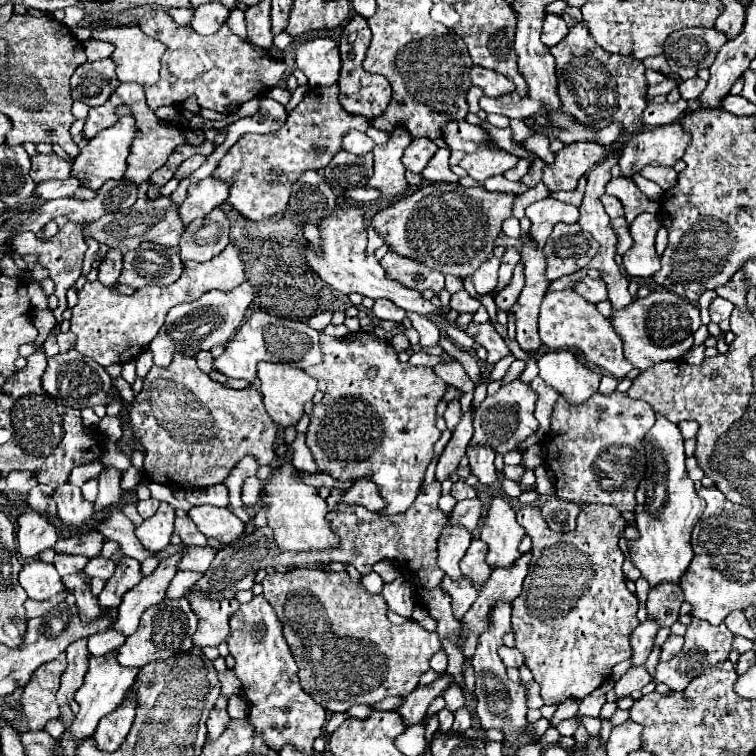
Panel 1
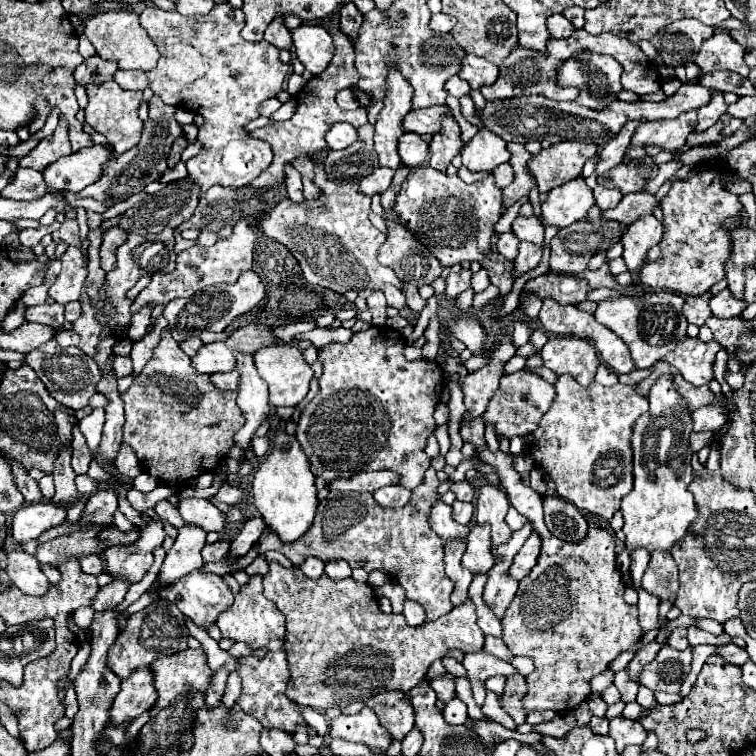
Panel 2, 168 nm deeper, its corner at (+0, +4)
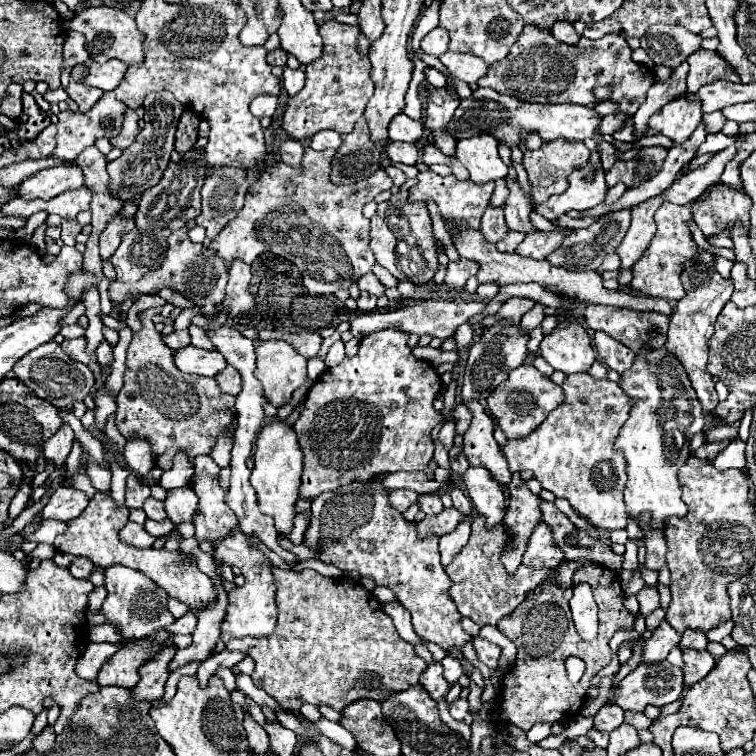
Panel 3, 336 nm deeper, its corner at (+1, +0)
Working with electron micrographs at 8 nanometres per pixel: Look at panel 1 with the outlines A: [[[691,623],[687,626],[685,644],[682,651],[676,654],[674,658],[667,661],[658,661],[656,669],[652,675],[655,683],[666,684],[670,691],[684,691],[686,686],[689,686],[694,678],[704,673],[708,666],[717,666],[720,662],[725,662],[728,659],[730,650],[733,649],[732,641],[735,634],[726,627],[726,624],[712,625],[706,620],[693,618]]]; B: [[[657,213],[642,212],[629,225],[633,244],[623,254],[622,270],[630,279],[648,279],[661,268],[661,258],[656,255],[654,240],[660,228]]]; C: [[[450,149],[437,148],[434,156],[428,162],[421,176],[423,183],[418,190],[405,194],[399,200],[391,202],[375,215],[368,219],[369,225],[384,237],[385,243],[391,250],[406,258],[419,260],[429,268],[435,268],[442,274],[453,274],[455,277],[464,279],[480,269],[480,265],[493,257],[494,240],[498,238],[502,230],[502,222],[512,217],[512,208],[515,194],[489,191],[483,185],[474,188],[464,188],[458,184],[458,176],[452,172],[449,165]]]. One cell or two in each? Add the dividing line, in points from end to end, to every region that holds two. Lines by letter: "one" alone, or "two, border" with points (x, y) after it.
A: one
B: one
C: two, border (424, 182), (441, 181), (457, 182)

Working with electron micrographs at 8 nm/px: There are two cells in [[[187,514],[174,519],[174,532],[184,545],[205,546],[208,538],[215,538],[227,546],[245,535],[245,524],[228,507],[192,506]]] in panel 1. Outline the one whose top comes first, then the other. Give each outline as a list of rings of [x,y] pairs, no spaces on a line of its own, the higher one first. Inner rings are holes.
[[[192,506],[187,514],[206,539],[215,538],[221,546],[237,542],[245,535],[245,524],[228,507]]]
[[[175,517],[174,519],[174,532],[182,538],[184,545],[190,546],[205,546],[207,545],[207,539],[200,530],[196,527],[194,522],[191,522],[190,518]]]

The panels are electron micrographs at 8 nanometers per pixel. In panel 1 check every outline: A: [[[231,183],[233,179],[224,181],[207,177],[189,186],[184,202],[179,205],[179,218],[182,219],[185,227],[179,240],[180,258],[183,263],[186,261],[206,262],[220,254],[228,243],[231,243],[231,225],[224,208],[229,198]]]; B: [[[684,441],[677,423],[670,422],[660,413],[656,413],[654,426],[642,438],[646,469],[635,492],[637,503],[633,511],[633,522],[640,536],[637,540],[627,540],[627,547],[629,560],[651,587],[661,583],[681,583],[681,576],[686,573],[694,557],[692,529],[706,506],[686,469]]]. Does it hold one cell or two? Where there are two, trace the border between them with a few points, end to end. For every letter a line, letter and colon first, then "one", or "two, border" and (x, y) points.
A: two, border (223, 206), (216, 205), (203, 217), (197, 217), (185, 227)
B: one

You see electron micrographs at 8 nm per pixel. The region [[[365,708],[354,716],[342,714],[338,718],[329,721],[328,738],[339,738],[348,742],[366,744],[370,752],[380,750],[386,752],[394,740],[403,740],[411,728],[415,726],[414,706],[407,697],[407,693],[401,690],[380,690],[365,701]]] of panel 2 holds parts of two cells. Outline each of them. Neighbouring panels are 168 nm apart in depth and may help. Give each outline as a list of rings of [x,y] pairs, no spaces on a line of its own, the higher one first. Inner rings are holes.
[[[380,690],[365,701],[365,705],[374,709],[375,714],[396,740],[403,740],[415,726],[414,706],[401,690]]]
[[[365,706],[354,716],[342,714],[329,721],[328,738],[339,738],[348,742],[366,744],[370,752],[380,750],[386,752],[394,742],[393,735],[382,726],[374,709]]]

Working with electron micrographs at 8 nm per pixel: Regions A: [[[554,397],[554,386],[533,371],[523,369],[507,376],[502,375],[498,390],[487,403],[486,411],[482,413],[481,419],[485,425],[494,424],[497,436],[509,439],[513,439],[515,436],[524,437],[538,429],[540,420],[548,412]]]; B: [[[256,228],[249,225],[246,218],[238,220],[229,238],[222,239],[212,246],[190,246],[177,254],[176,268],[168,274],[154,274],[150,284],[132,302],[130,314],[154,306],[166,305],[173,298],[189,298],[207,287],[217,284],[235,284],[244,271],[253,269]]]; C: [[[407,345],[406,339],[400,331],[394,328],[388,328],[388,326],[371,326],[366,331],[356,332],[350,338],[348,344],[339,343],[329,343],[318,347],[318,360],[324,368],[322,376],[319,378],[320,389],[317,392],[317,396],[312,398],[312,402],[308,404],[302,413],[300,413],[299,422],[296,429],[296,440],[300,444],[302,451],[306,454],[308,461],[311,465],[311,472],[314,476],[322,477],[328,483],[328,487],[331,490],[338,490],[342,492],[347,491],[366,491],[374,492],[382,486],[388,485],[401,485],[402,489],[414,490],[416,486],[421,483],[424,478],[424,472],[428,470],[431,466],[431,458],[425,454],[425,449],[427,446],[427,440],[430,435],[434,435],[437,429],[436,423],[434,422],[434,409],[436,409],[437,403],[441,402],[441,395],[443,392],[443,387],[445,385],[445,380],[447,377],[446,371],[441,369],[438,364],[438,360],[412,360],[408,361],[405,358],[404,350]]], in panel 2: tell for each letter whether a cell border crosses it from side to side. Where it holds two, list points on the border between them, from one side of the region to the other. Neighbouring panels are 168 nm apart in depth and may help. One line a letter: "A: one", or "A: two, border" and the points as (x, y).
A: one
B: one
C: two, border (398, 483), (398, 476), (394, 472), (374, 470), (334, 478), (328, 484)

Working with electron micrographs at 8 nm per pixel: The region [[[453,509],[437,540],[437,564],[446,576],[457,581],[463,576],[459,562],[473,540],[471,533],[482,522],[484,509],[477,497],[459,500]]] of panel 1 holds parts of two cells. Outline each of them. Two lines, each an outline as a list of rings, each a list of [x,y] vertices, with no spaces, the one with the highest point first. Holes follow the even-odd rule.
[[[479,498],[459,500],[453,509],[451,513],[453,525],[464,526],[470,533],[480,526],[484,509]]]
[[[448,515],[437,540],[437,564],[449,578],[457,581],[463,576],[459,562],[466,555],[472,540],[472,534],[464,526],[453,525],[451,515]]]

